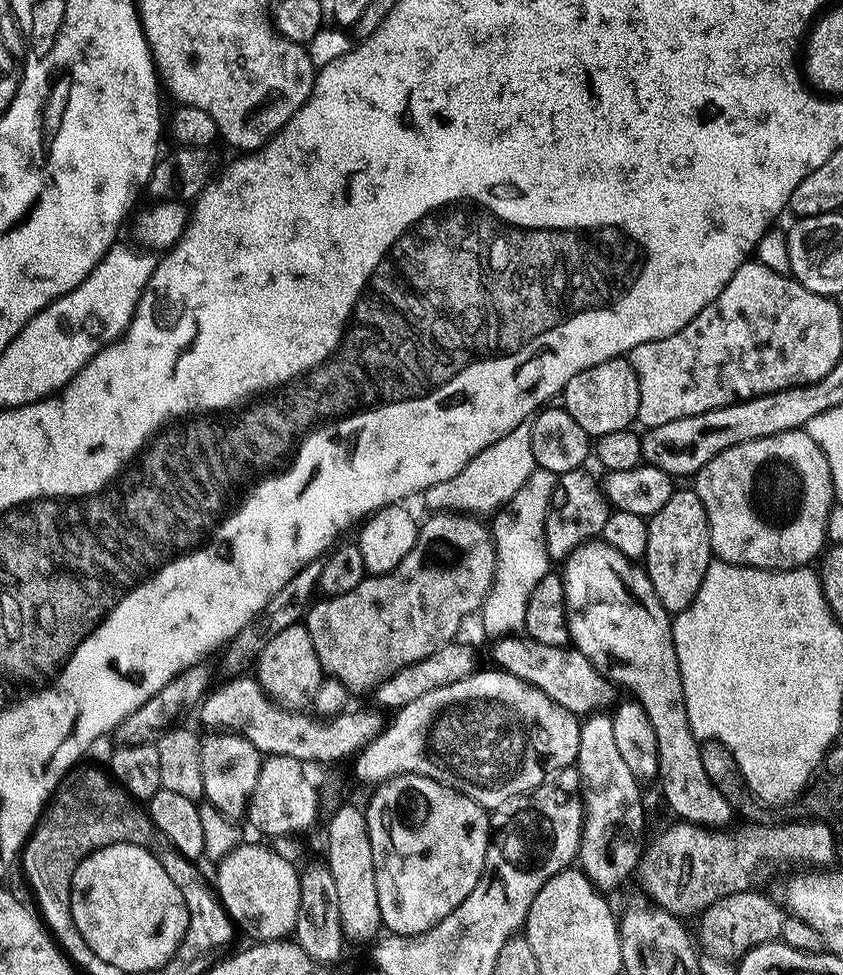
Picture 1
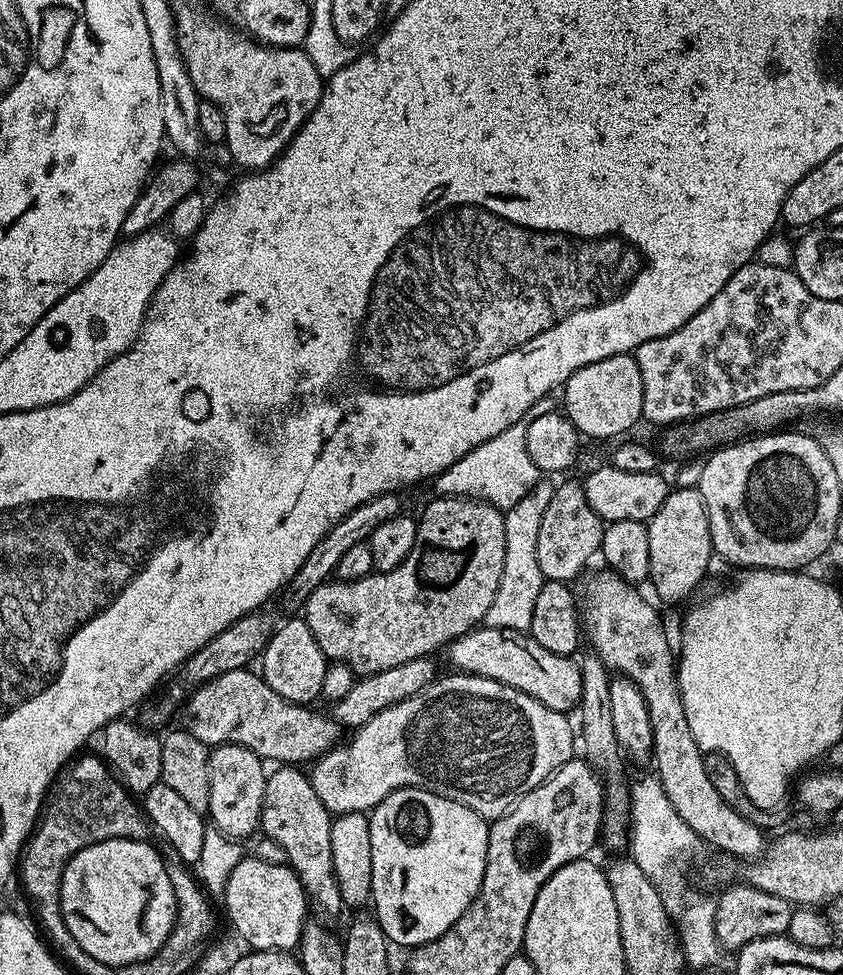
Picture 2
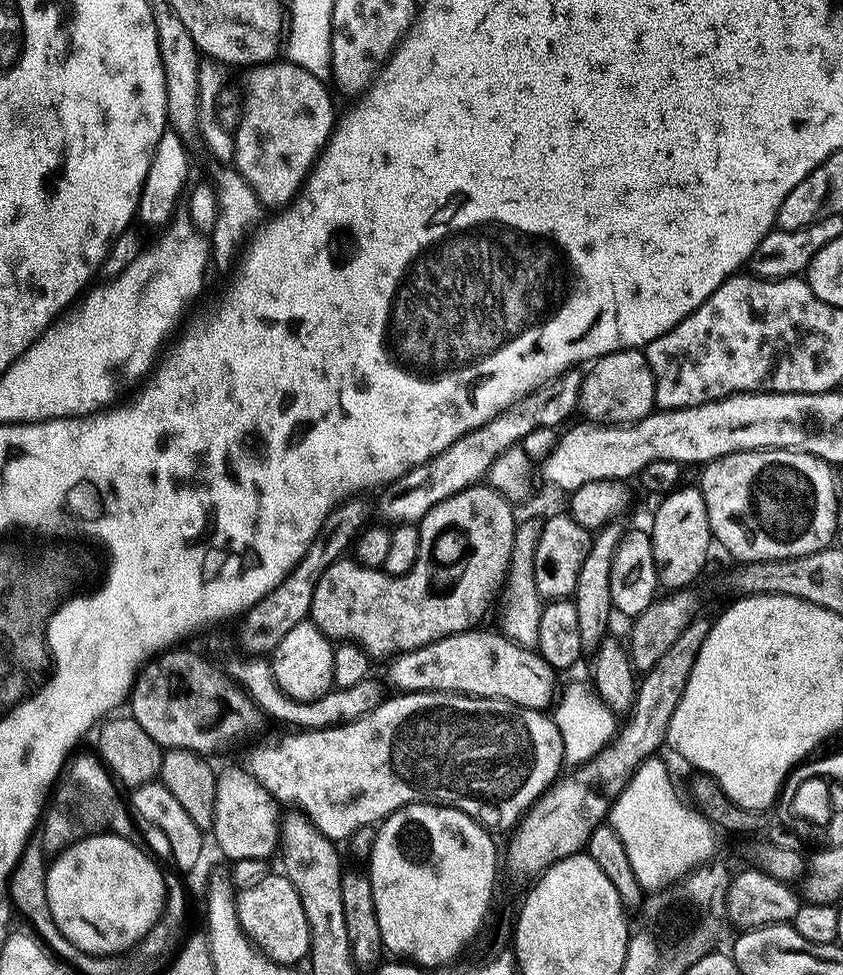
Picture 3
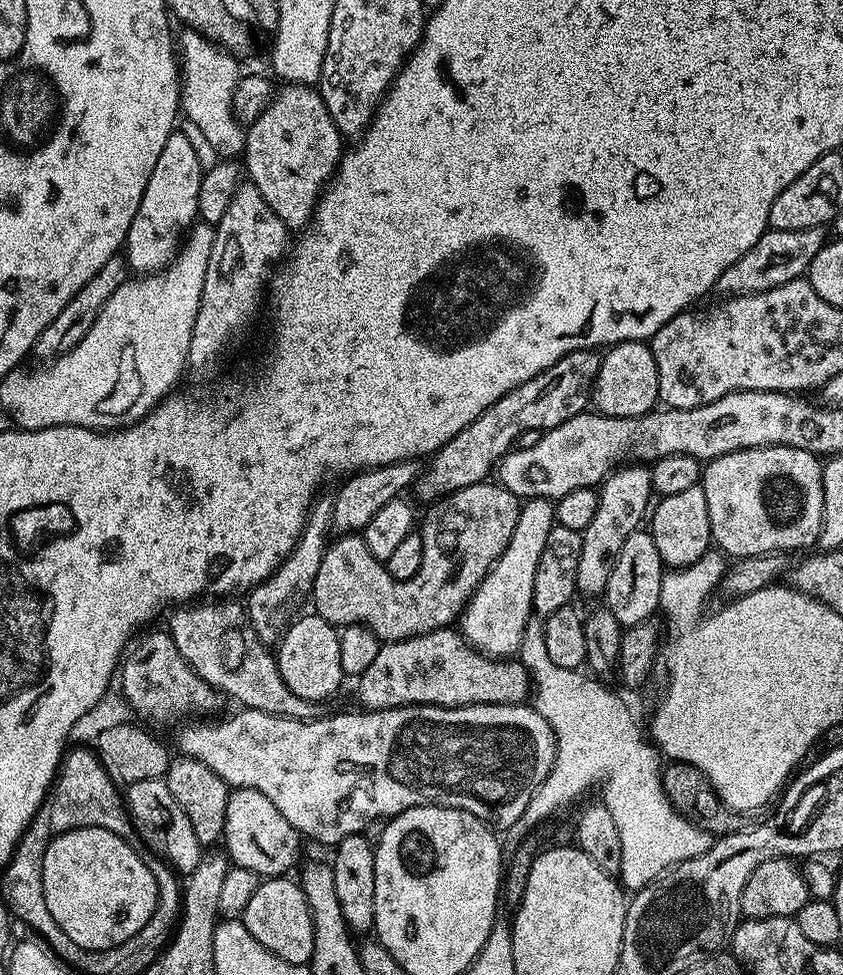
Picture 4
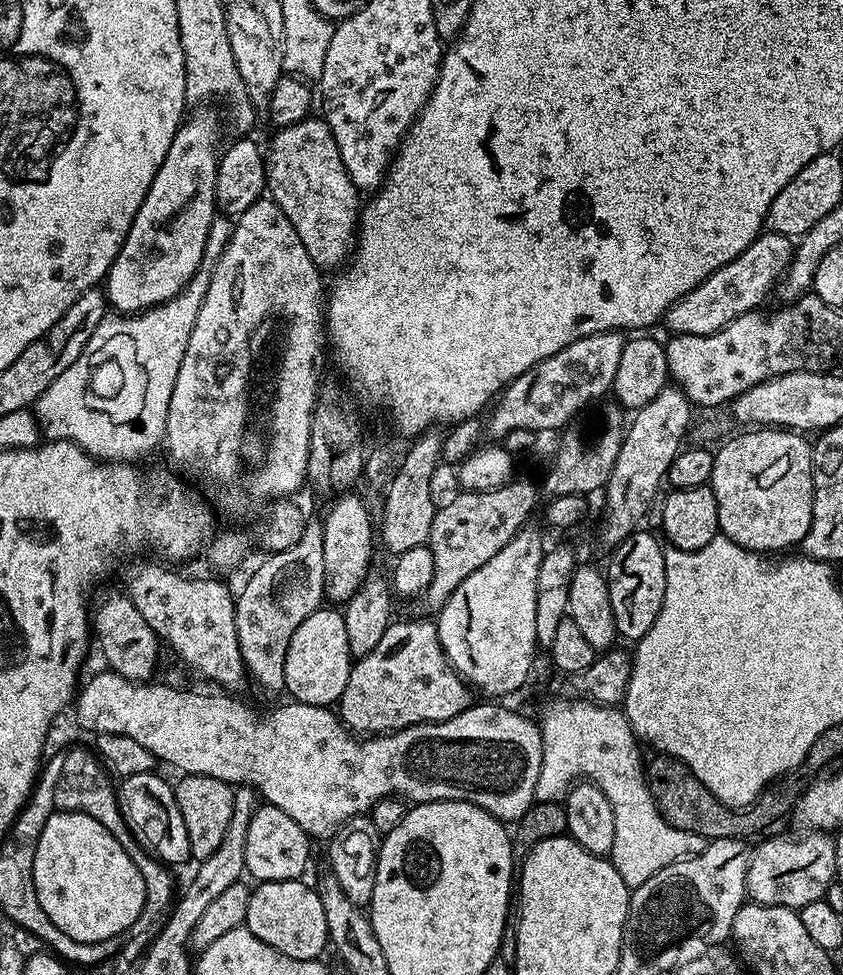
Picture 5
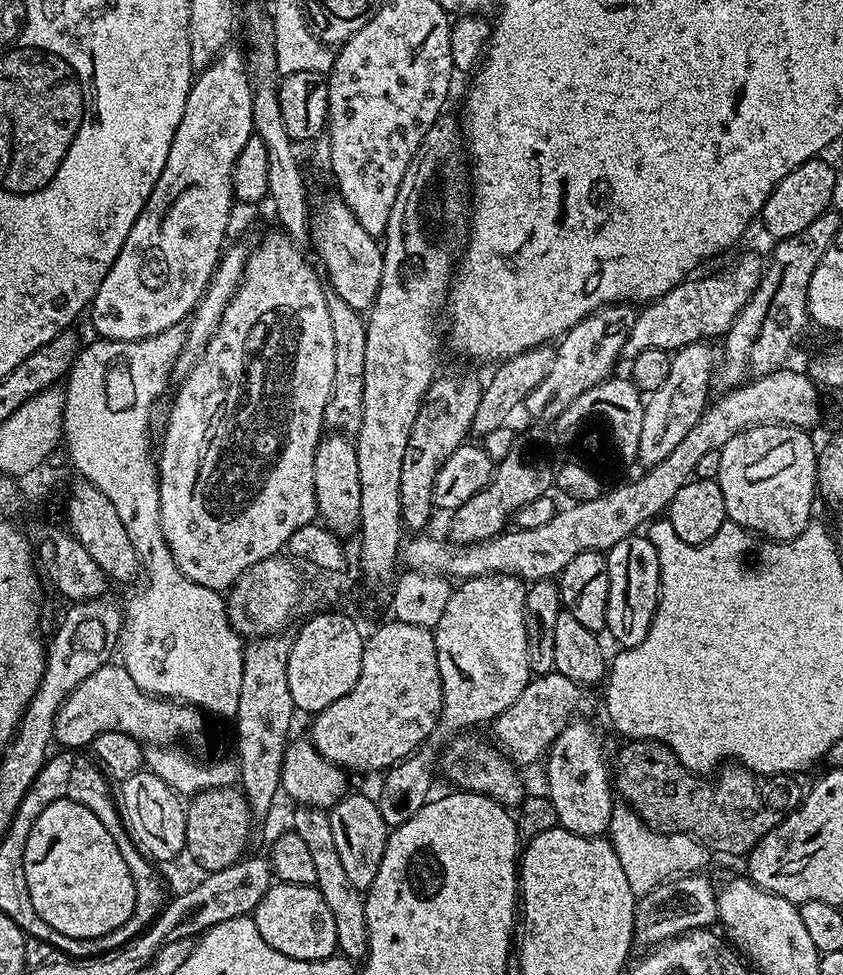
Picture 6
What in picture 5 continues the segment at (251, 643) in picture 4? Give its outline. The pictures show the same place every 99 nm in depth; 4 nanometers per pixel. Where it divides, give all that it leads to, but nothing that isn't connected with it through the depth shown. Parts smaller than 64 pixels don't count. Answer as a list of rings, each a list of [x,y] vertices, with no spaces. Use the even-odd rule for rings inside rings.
[[[136,564],[128,572],[126,595],[133,606],[150,622],[161,637],[189,664],[208,680],[221,684],[221,689],[236,690],[246,680],[242,650],[238,644],[236,601],[220,580],[187,580],[176,572],[167,572],[160,564]]]

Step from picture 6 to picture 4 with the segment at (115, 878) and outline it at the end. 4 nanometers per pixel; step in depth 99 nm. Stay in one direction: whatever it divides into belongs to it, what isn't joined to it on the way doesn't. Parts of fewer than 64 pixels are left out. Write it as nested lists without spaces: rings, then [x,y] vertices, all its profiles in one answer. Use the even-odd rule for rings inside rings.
[[[79,828],[53,835],[42,862],[42,890],[50,918],[54,918],[72,942],[91,952],[116,948],[127,940],[137,939],[152,915],[157,915],[160,903],[160,887],[146,862],[138,858],[135,848],[105,828]]]

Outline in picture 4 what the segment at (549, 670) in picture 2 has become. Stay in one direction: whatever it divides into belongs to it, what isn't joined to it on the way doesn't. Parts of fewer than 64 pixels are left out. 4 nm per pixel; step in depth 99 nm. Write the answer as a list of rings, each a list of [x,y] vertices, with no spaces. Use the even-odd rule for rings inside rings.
[[[455,627],[436,628],[420,636],[381,643],[374,663],[355,681],[356,692],[365,709],[400,708],[404,704],[437,704],[443,708],[457,708],[467,704],[523,704],[530,692],[527,668],[516,658],[485,656],[472,647]]]

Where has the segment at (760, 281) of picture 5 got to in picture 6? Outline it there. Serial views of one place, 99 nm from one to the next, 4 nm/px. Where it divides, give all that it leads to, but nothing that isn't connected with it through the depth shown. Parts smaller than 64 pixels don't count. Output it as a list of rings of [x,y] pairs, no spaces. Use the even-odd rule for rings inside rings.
[[[744,256],[733,268],[728,268],[717,276],[706,276],[702,280],[689,278],[670,289],[665,296],[645,303],[637,311],[634,330],[630,330],[626,338],[623,359],[630,362],[639,352],[651,348],[671,354],[687,344],[711,341],[711,336],[723,337],[746,302],[750,302],[764,273],[764,265],[763,259]]]

